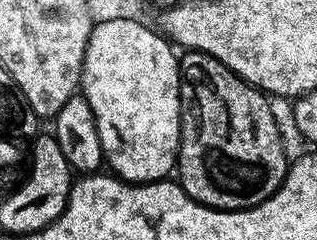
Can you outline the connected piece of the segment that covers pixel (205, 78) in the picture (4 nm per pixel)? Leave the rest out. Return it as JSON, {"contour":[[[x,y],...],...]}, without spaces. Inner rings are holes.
{"contour":[[[185,52],[180,63],[180,152],[178,184],[188,196],[212,209],[249,209],[276,192],[288,174],[290,157],[284,154],[280,125],[272,114],[273,102],[255,85],[249,85],[218,59],[205,53]]]}

